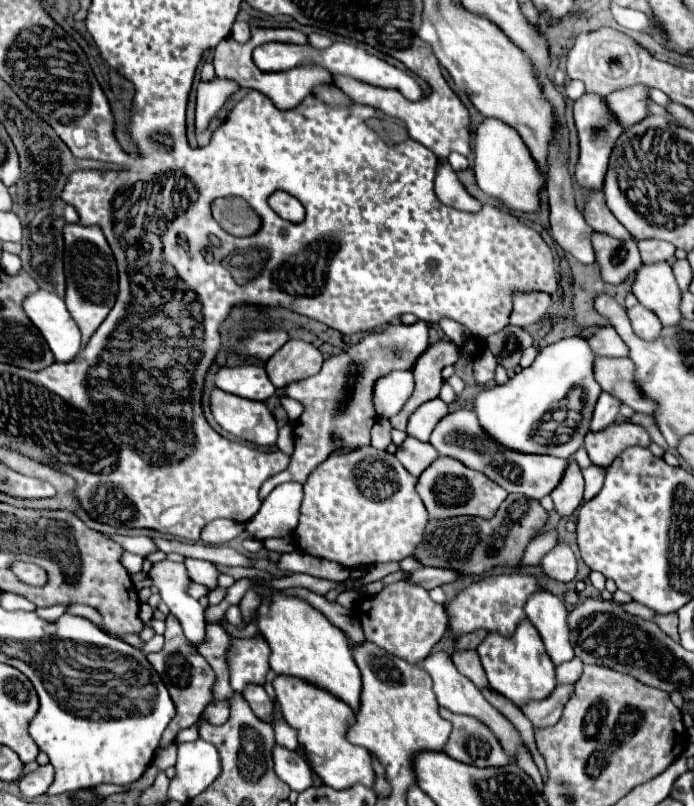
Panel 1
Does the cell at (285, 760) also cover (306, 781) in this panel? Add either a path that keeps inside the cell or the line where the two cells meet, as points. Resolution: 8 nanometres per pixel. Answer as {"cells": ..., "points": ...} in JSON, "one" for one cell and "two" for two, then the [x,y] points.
{"cells":"one","points":[[290,776]]}

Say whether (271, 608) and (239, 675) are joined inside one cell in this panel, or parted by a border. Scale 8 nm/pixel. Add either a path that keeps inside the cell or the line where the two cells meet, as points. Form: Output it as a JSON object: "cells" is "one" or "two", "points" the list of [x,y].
{"cells":"two","points":[[259,632],[264,636],[264,639],[266,639],[266,641],[270,644],[271,655],[269,662],[271,670]]}

